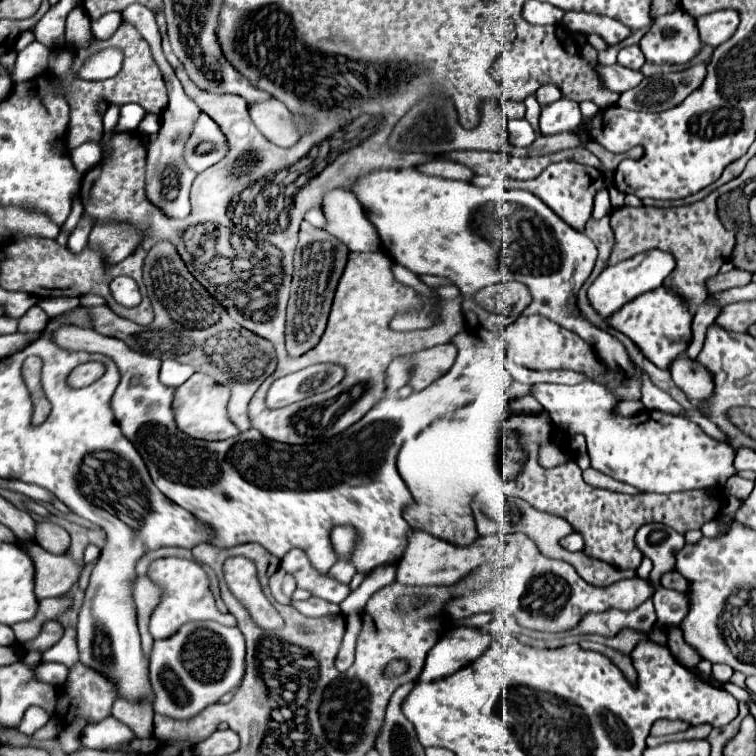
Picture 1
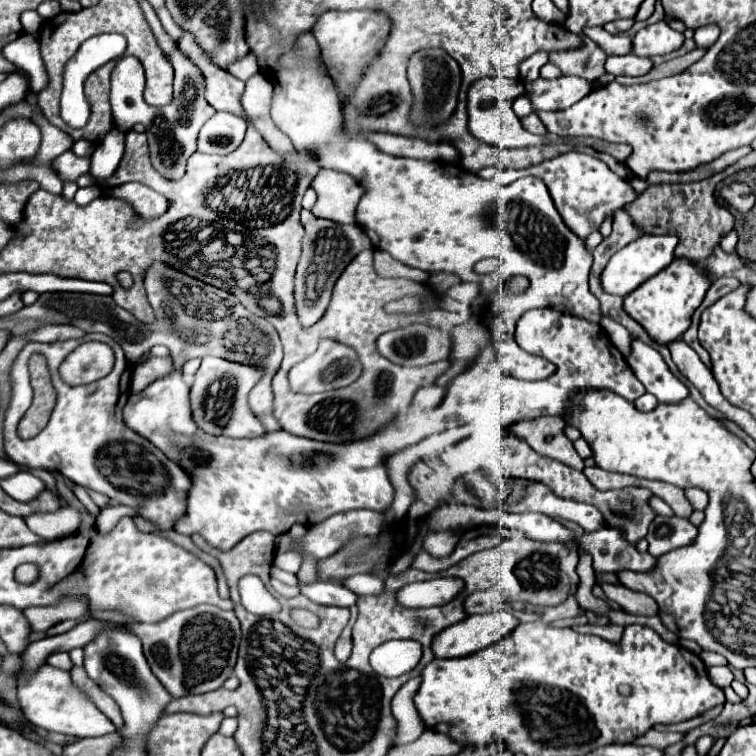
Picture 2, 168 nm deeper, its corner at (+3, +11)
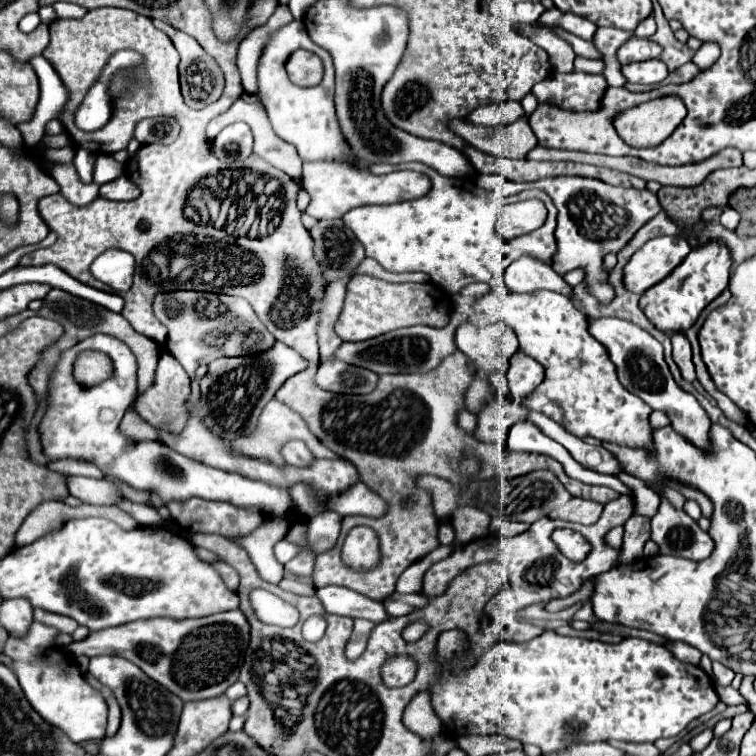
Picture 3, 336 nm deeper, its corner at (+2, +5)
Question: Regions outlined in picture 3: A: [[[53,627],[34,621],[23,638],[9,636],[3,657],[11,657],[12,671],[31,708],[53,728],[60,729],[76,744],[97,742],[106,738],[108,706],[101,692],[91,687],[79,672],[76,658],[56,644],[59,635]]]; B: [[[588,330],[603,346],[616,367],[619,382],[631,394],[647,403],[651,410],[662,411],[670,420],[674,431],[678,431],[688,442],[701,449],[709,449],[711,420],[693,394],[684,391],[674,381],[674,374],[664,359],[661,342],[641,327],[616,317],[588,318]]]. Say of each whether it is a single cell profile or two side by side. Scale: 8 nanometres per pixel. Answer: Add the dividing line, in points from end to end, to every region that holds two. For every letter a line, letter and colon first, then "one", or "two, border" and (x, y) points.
A: one
B: one

